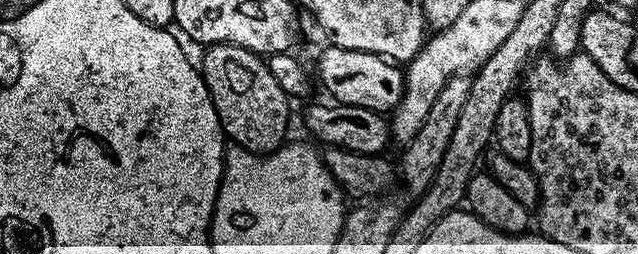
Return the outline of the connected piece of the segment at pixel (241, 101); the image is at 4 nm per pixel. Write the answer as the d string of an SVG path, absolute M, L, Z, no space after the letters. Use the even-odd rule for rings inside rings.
M219 42L208 47L209 55L203 65L203 77L209 95L217 109L221 121L221 129L230 143L247 148L251 154L267 155L278 150L286 141L285 133L289 130L289 105L291 99L288 94L279 88L275 76L271 76L268 61L262 55L251 52L233 42Z

